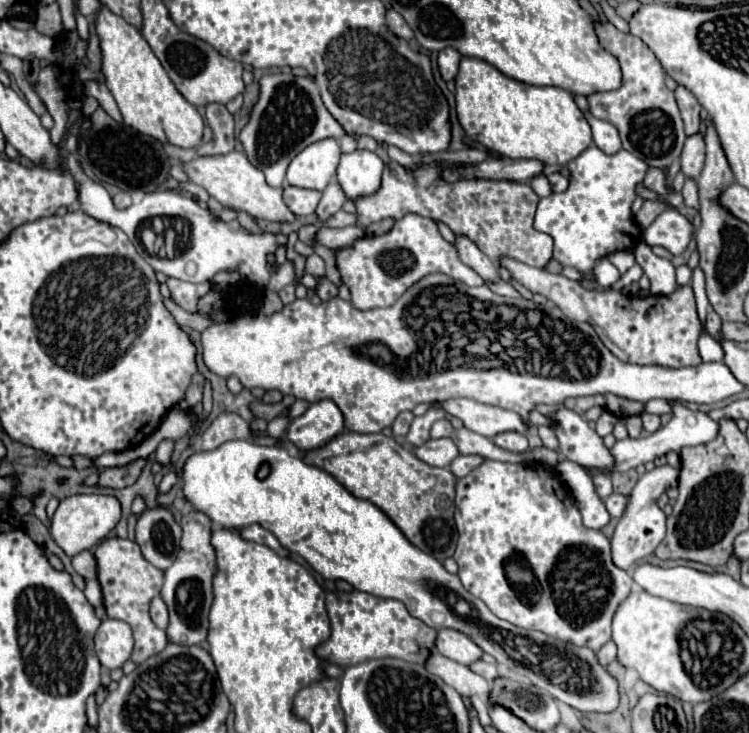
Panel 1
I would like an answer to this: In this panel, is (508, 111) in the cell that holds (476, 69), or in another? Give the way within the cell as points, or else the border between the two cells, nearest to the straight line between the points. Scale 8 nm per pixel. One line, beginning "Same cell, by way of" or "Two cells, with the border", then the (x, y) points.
Same cell, by way of (484, 74), (494, 84), (509, 110)

